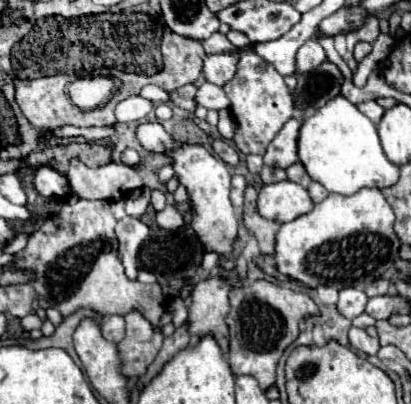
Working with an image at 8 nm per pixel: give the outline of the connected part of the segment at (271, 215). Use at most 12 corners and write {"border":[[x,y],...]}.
{"border":[[293,181],[263,185],[261,217],[287,223],[313,209]]}

